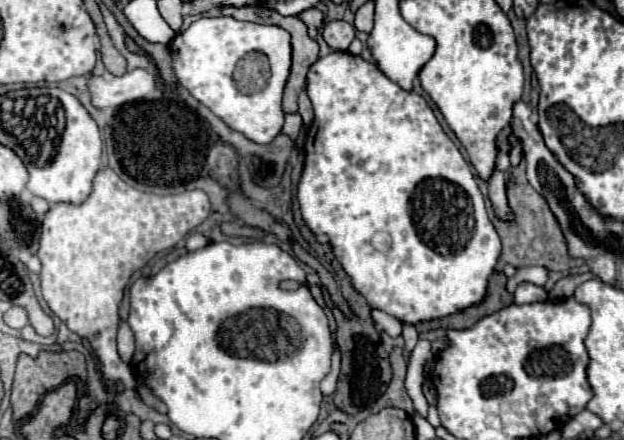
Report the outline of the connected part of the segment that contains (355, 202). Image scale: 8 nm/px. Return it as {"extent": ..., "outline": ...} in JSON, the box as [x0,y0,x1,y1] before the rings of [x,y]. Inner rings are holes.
{"extent":[298,52,500,324],"outline":[[[330,52],[328,56],[318,58],[308,72],[306,92],[314,106],[314,122],[308,128],[308,136],[306,136],[306,144],[304,144],[306,162],[304,162],[302,178],[298,182],[300,214],[310,232],[326,234],[330,238],[332,252],[334,252],[336,260],[342,264],[344,272],[350,276],[352,288],[366,298],[370,308],[378,308],[378,310],[398,318],[402,324],[418,324],[418,322],[444,318],[444,316],[450,316],[472,304],[478,304],[486,294],[488,278],[494,272],[494,266],[498,262],[500,238],[498,238],[492,222],[488,220],[484,198],[474,180],[470,164],[462,158],[460,150],[446,136],[446,132],[438,124],[428,102],[414,92],[402,90],[398,84],[394,84],[390,78],[386,78],[372,62],[366,62],[360,56],[352,56],[350,52]],[[374,232],[386,232],[388,234],[386,242],[380,242],[378,236],[374,236]]]}

